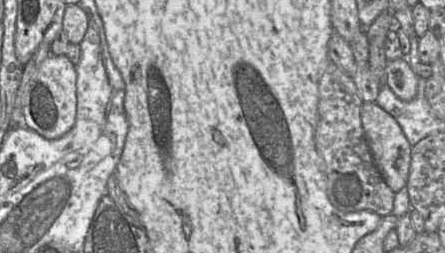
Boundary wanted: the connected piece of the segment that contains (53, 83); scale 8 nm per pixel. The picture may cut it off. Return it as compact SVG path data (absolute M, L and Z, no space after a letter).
M50 54L26 86L22 113L24 126L47 140L56 140L74 126L77 111L76 66L66 55Z

